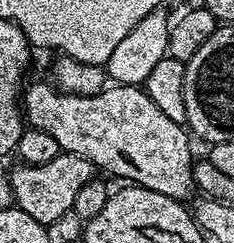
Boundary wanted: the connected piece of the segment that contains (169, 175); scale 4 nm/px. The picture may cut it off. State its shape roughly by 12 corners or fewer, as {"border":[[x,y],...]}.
{"border":[[141,86],[23,92],[28,127],[172,200],[194,195],[191,136]]}

